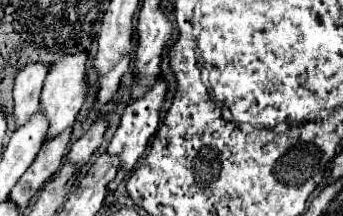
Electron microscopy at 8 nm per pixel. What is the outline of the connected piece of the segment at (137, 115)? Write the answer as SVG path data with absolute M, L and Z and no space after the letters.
M157 74L157 80L155 80L155 86L151 86L151 90L147 90L147 94L143 94L143 98L137 98L133 104L127 106L123 118L121 118L121 124L111 140L111 144L107 146L107 152L109 154L115 154L121 158L121 168L117 172L117 178L109 182L109 190L115 190L119 186L119 182L123 178L127 178L133 170L133 166L137 164L137 160L143 156L145 148L147 148L147 142L149 138L157 132L157 126L159 126L159 118L161 118L161 108L165 104L165 94L167 94L167 88L169 84L163 80L161 74Z

